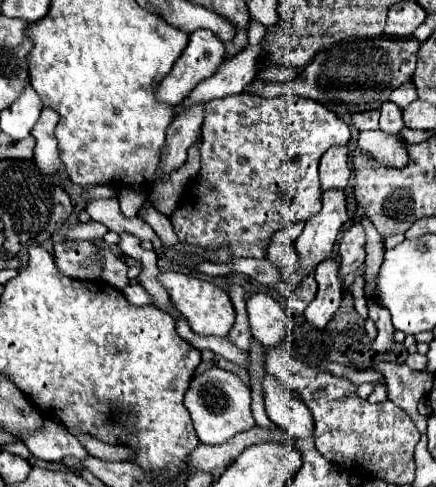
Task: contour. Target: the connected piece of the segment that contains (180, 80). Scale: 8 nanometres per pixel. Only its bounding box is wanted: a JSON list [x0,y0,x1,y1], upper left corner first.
[156,30,224,106]

